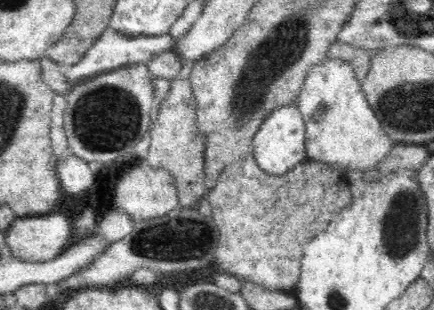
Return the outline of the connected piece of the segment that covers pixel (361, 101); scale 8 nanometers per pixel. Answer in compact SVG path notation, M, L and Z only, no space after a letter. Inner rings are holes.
M325 58L323 64L313 66L295 105L306 124L307 160L321 161L346 176L349 170L372 171L391 155L395 142L387 136L348 62Z

